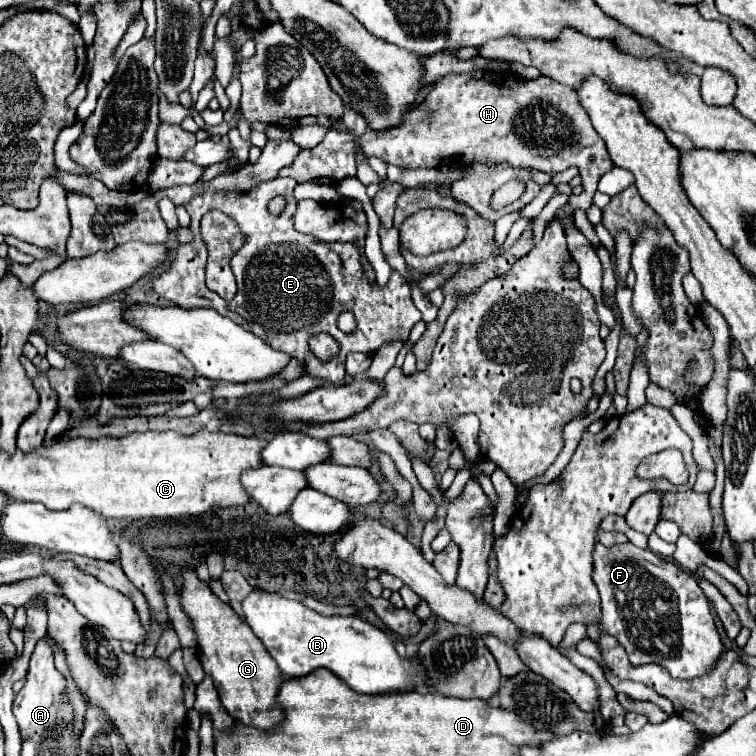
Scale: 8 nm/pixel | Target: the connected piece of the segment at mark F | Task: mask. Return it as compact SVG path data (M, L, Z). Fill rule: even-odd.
M632 542L614 546L614 548L604 548L602 544L596 544L592 580L602 600L600 620L596 624L588 624L588 638L594 644L598 644L602 634L610 634L624 646L632 666L660 664L668 668L670 676L678 680L690 680L690 678L704 676L706 672L714 668L714 664L722 656L724 646L714 626L714 616L712 616L708 598L704 596L696 578L684 572L682 568L678 568L674 562L666 558L658 558L650 550L642 550L634 546Z

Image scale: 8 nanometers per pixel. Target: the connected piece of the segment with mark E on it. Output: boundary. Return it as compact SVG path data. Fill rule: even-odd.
M276 178L260 184L250 194L218 194L206 190L204 194L196 196L190 204L186 204L186 210L192 218L190 230L194 232L194 242L178 248L170 270L154 280L154 290L180 308L214 308L218 314L234 320L248 332L266 336L266 344L298 358L304 364L306 374L326 382L342 382L344 358L350 350L374 354L390 342L406 344L412 326L420 322L422 316L412 304L408 282L400 272L392 270L388 284L380 288L366 276L360 264L360 248L356 244L326 244L314 236L300 234L294 228L294 212L298 202L292 192L296 184L298 182L294 178ZM274 196L286 196L288 200L284 214L278 218L268 214L268 202ZM210 210L226 212L248 236L248 242L234 254L230 262L238 282L238 292L232 302L222 300L204 284L208 248L200 234L200 220ZM342 310L350 310L358 318L356 334L344 334L336 328L336 318ZM320 332L340 340L340 352L328 362L318 360L308 348L308 340Z

